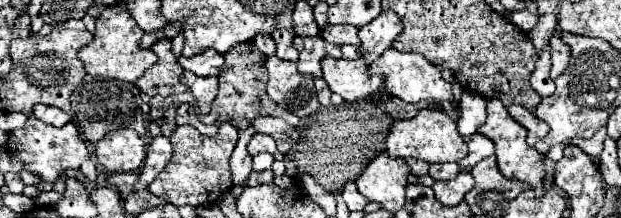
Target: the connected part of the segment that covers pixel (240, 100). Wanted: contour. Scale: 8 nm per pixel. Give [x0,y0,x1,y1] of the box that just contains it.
[199,41,300,129]

